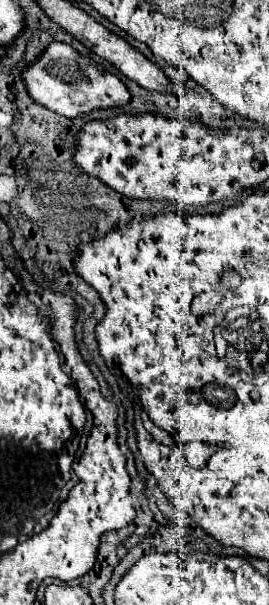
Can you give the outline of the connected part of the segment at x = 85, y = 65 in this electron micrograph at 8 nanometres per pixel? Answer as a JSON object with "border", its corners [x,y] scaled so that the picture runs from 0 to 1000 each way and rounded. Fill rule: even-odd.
{"border":[[[193,69],[171,86],[134,99],[134,106],[89,116],[89,136],[112,159],[141,172],[245,195],[283,195],[342,182],[461,179],[491,165],[468,139],[439,126],[372,116],[342,96],[290,89],[268,76],[238,69]]]}

